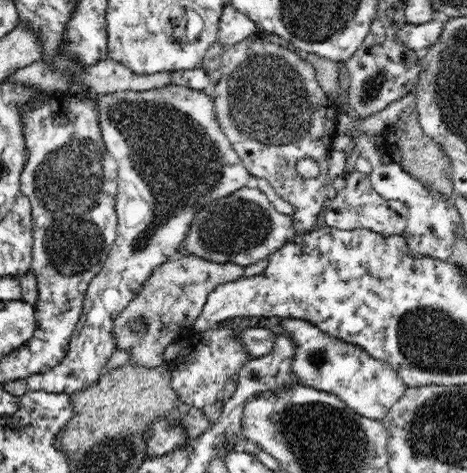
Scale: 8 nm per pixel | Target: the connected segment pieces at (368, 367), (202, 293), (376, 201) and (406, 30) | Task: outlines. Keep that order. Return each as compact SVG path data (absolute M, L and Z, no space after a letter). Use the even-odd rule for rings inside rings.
M294 318L278 319L277 328L296 346L292 358L292 372L299 384L338 396L346 406L368 419L382 421L393 408L393 404L409 388L382 360L376 360L362 348L347 343L326 332L307 320Z
M185 253L159 264L150 273L141 291L114 319L113 339L116 349L132 357L127 365L148 369L163 367L166 364L163 354L168 344L178 339L186 341L210 292L219 284L238 280L242 274L244 267L238 264L210 262Z
M354 170L346 179L346 187L333 192L329 207L321 215L320 225L328 225L340 230L366 229L383 235L403 234L407 225L408 209L400 200L386 200L377 193L369 175Z
M431 20L426 24L413 25L408 22L400 24L400 28L395 32L397 42L402 46L417 52L423 52L427 49L442 32L443 23L441 21Z

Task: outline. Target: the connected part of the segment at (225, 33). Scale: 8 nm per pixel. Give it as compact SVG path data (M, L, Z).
M234 6L224 8L219 21L218 40L225 48L238 44L241 40L258 34L258 28L254 21L250 20Z

